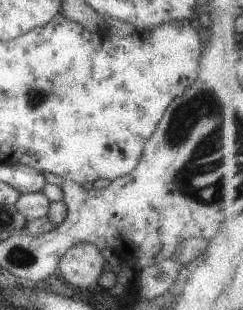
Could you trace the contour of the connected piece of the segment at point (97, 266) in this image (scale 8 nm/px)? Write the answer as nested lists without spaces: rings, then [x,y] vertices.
[[[79,242],[65,250],[58,263],[58,273],[73,289],[94,288],[97,278],[103,273],[103,262],[95,246]]]

